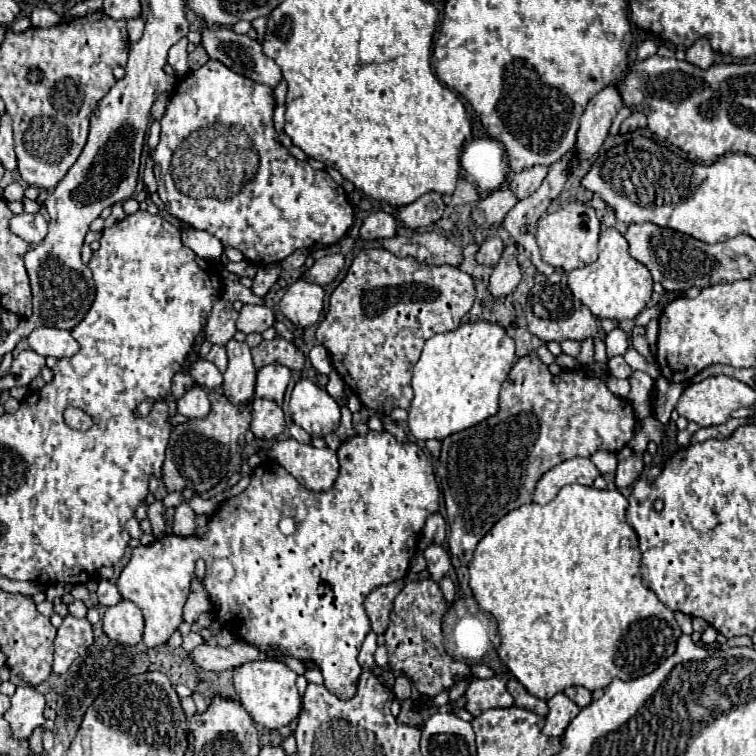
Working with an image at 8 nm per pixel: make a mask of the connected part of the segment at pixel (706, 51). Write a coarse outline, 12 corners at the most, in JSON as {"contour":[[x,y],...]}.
{"contour":[[707,38],[699,40],[687,50],[685,60],[707,70],[715,64]]}

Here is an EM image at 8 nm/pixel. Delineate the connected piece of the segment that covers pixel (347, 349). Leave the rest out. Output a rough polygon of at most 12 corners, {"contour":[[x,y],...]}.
{"contour":[[357,254],[317,342],[361,404],[409,408],[473,278]]}

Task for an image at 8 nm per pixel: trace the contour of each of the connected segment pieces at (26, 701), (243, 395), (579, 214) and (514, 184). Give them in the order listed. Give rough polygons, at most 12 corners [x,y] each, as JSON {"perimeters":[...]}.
{"perimeters":[[[19,686],[5,720],[15,740],[27,740],[43,718],[45,698]],[[227,342],[223,394],[245,404],[255,392],[249,346]],[[571,202],[537,224],[545,264],[597,260],[601,220]],[[549,166],[517,172],[511,190],[519,200],[541,186]]]}

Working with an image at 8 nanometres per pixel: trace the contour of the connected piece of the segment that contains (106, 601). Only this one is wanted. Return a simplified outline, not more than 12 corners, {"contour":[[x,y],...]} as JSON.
{"contour":[[109,580],[99,582],[97,596],[105,608],[123,600]]}

